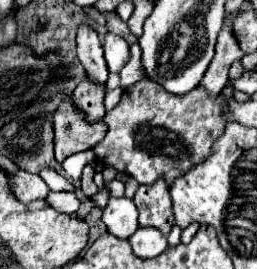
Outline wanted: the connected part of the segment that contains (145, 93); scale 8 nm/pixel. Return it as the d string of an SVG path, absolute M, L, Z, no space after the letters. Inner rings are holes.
M148 78L124 88L120 102L106 112L104 120L108 134L102 142L92 146L94 156L106 166L134 176L138 184L152 184L158 176L164 176L168 186L176 176L210 154L212 142L220 136L224 126L220 96L208 98L202 88L176 96Z

